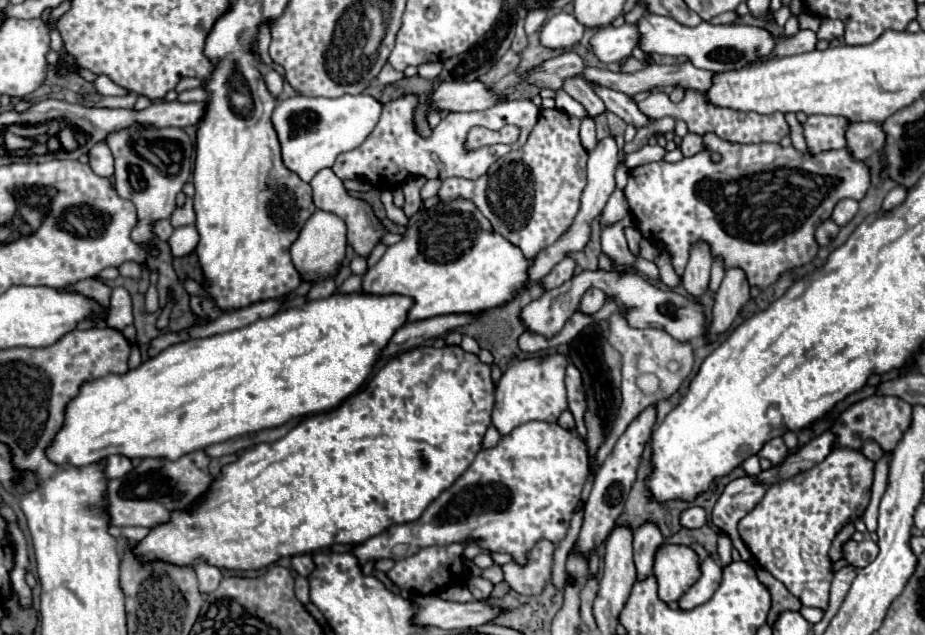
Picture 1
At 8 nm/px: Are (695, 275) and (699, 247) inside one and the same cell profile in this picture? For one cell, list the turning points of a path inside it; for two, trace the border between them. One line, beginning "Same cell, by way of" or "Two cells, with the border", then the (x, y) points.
Same cell, by way of (697, 261)

